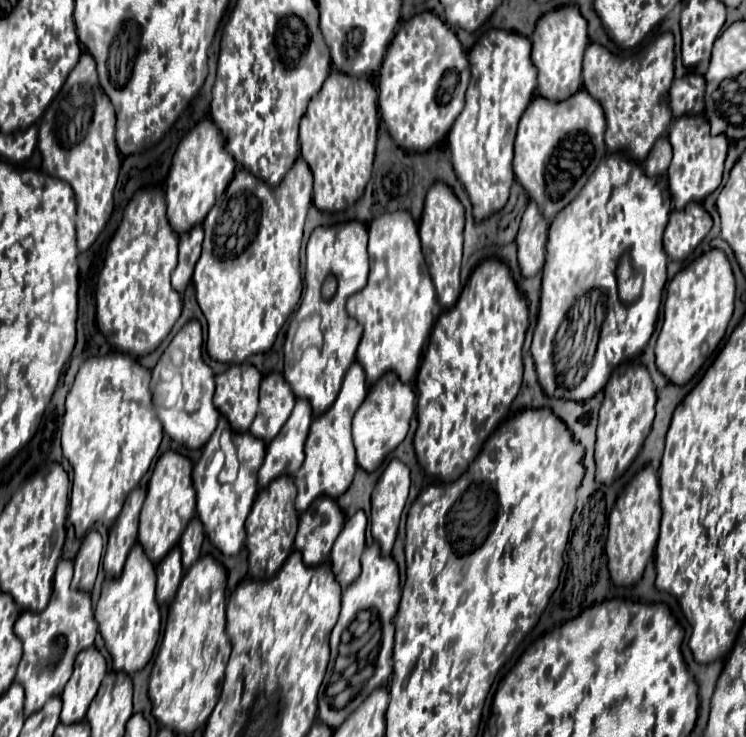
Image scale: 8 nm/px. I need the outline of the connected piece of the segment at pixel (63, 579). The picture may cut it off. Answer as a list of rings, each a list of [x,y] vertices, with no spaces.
[[[59,560],[53,580],[53,594],[47,608],[43,612],[21,612],[21,616],[15,622],[15,634],[23,642],[23,658],[15,682],[19,682],[25,688],[25,716],[41,710],[51,696],[63,692],[63,686],[67,684],[73,672],[73,660],[77,652],[93,646],[95,640],[97,622],[93,618],[91,594],[77,590],[73,592],[71,578],[73,562]]]

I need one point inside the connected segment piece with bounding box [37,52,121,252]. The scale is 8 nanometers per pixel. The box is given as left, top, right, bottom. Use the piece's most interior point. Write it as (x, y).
(77, 132)

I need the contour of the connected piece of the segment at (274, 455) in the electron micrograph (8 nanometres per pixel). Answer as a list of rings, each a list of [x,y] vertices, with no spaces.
[[[297,400],[293,416],[285,422],[285,428],[269,442],[267,454],[259,472],[259,488],[265,488],[273,478],[281,474],[295,474],[303,464],[303,446],[311,424],[311,408],[307,400]]]

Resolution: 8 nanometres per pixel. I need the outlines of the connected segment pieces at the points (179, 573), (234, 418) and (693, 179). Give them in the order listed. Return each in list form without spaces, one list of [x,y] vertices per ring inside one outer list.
[[[173,548],[161,564],[157,564],[157,602],[169,604],[175,598],[175,592],[179,588],[179,582],[183,578],[183,566],[181,566],[181,550]]]
[[[249,362],[231,364],[215,378],[217,390],[213,402],[237,432],[249,430],[253,416],[257,414],[259,382],[261,372]]]
[[[681,116],[669,126],[669,142],[673,146],[673,160],[669,164],[669,192],[677,210],[685,208],[687,202],[703,202],[719,184],[723,174],[723,162],[727,156],[729,140],[725,134],[711,136],[709,122],[701,116]]]

